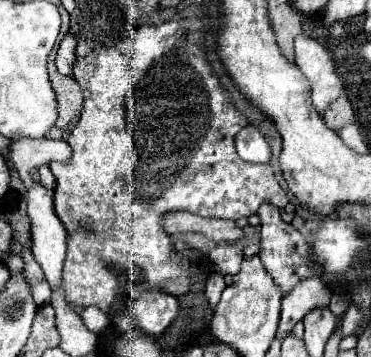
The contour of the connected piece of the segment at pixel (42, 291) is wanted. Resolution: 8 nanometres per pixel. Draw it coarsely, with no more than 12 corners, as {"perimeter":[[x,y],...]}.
{"perimeter":[[46,282],[30,284],[38,306],[48,304],[50,286]]}

